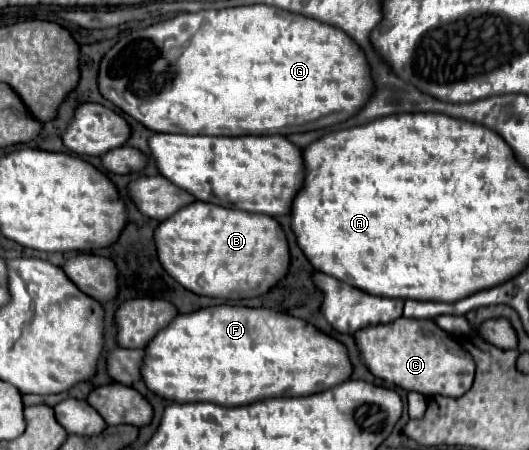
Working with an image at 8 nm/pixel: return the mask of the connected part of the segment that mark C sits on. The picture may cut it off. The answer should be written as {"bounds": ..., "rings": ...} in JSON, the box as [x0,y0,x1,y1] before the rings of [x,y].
{"bounds":[354,318,474,398],"rings":[[[400,318],[392,324],[376,324],[354,334],[356,346],[364,366],[386,382],[404,390],[414,390],[424,396],[452,396],[458,398],[470,390],[474,380],[474,360],[460,348],[460,344],[432,320]]]}

